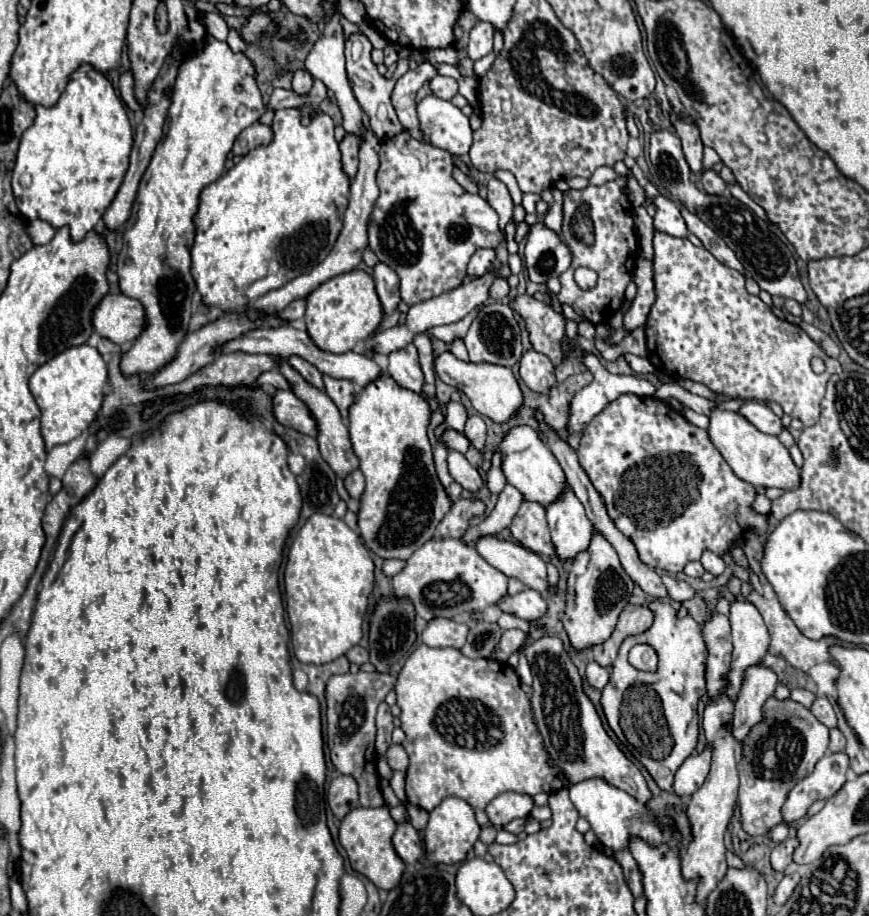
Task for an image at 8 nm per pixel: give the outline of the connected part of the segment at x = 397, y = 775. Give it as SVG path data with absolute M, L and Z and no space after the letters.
M393 772L393 778L391 778L391 788L393 788L393 792L395 792L395 796L399 798L399 800L407 800L407 796L405 796L405 774L401 774L401 772Z

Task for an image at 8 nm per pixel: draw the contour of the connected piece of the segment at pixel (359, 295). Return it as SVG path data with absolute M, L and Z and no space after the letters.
M353 270L323 282L307 296L305 302L305 324L309 338L317 348L333 354L353 350L353 346L359 340L371 336L371 332L375 332L379 322L383 320L383 308L379 304L379 298L375 296L375 282L363 270Z

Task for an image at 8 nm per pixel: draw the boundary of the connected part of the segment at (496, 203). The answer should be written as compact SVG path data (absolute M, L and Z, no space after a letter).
M497 178L489 180L489 184L487 184L487 202L499 214L499 230L505 232L505 226L513 214L513 202L511 202L507 186L503 182L499 182Z

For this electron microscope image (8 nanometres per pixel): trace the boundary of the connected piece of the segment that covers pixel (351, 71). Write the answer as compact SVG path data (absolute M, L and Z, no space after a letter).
M353 34L347 38L347 48L345 48L345 56L347 56L347 74L349 74L349 82L353 88L353 94L357 98L357 102L361 104L363 112L369 116L369 128L371 132L379 138L379 140L389 140L393 136L397 136L403 126L399 124L393 104L391 104L391 88L395 86L395 80L387 80L385 76L381 76L375 68L375 64L371 62L371 42L361 34Z

